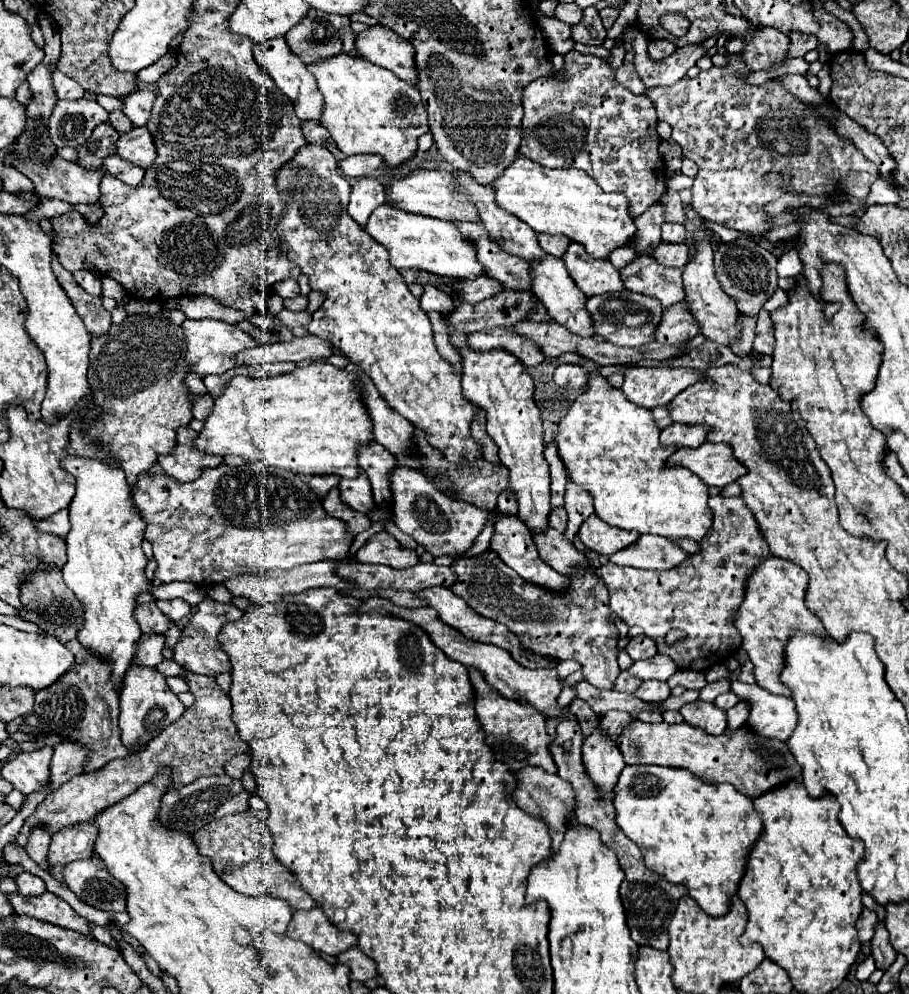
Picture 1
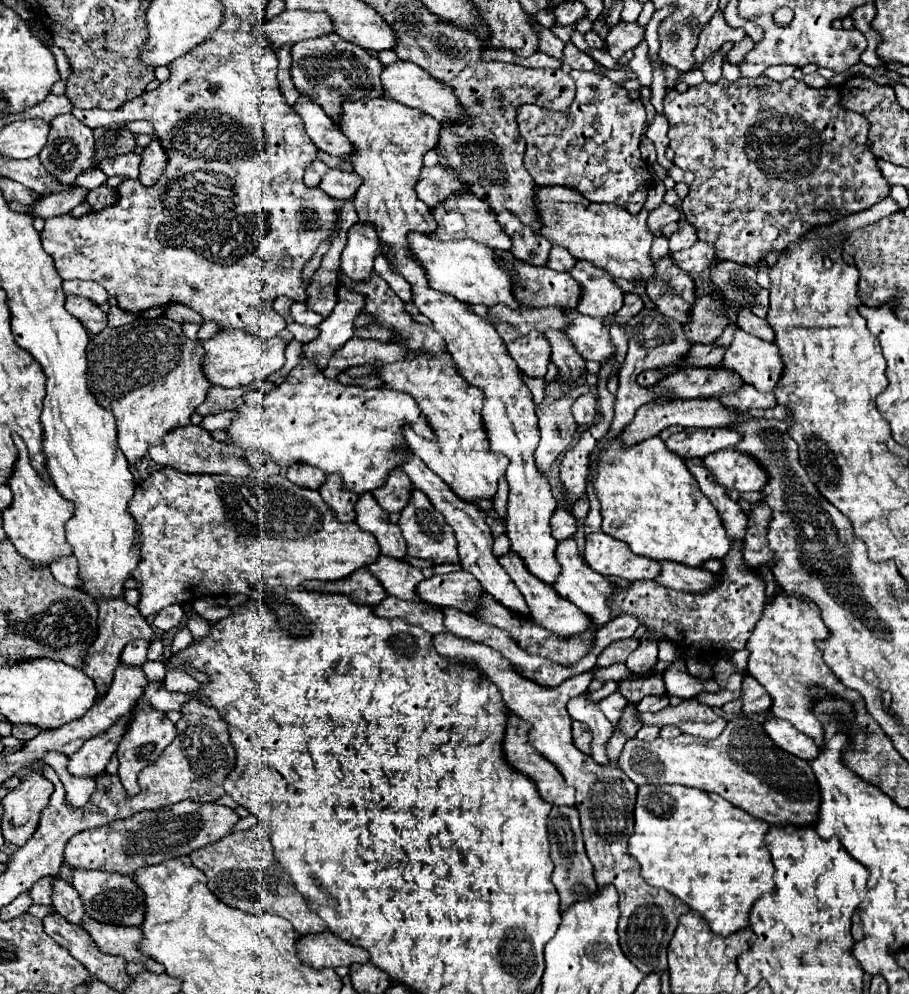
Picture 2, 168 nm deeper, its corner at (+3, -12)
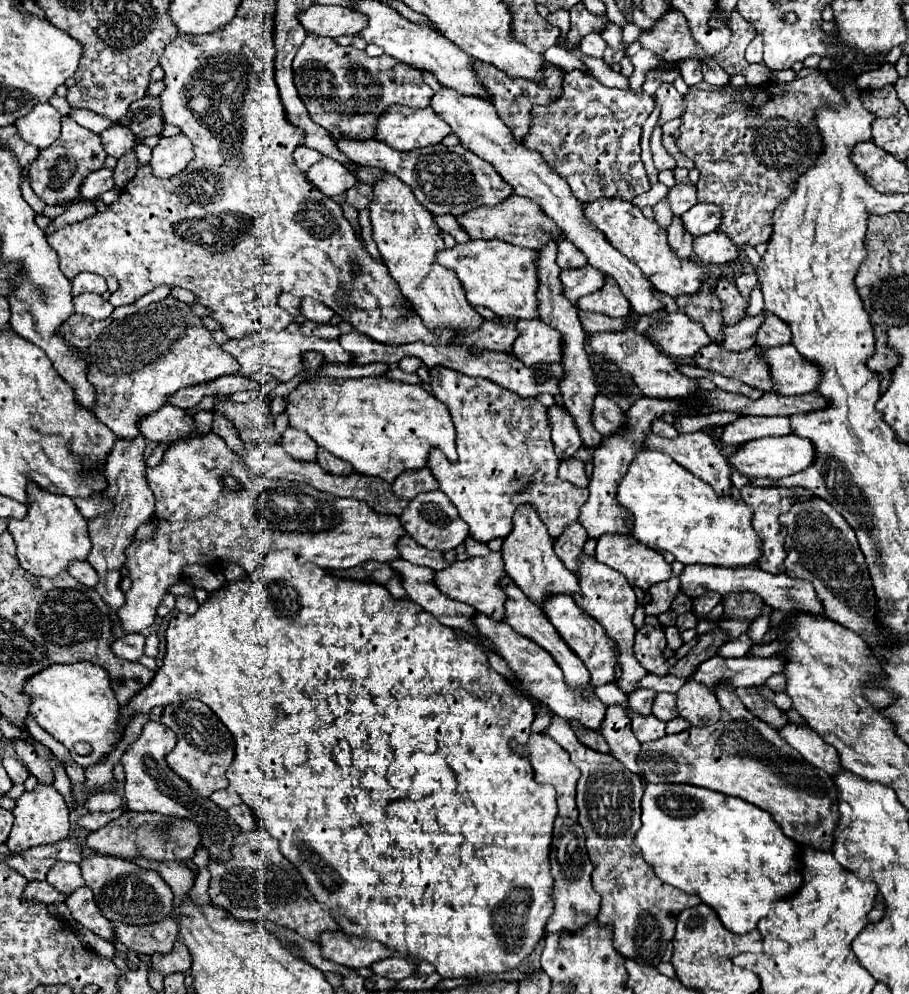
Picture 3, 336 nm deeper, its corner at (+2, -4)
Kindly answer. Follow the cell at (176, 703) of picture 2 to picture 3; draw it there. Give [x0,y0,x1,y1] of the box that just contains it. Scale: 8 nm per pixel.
[121,550,557,978]

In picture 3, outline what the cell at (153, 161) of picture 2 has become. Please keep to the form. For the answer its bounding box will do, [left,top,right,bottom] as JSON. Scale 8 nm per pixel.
[151,134,193,180]

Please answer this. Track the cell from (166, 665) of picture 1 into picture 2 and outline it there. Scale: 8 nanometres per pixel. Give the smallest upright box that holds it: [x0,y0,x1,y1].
[144,662,164,682]

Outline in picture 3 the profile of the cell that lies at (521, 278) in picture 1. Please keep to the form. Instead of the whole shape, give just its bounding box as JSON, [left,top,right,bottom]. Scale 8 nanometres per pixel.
[561,264,605,304]

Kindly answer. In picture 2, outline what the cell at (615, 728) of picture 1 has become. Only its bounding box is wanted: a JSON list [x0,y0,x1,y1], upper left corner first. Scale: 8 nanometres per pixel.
[618,704,642,738]

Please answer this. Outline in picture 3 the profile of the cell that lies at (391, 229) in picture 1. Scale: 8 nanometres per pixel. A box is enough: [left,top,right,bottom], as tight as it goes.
[437,240,537,318]

